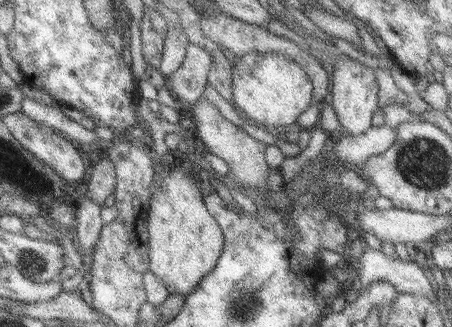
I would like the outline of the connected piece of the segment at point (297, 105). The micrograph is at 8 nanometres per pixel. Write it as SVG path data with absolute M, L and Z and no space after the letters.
M247 52L237 56L232 65L232 104L238 113L257 127L282 131L285 125L300 120L300 114L311 101L312 85L307 74L284 55Z

